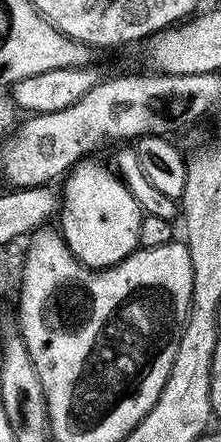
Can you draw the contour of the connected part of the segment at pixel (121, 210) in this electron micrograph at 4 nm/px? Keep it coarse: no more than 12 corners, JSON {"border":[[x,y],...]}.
{"border":[[112,167],[64,177],[63,243],[87,268],[139,247],[142,211]]}

